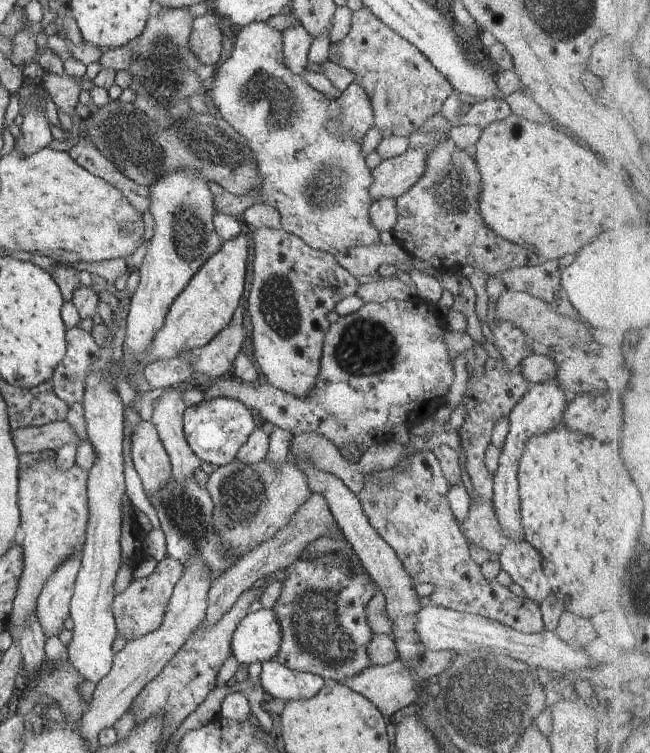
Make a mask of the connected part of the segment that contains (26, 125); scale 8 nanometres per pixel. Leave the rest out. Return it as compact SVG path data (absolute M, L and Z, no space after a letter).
M27 108L23 117L20 136L15 138L15 148L25 155L33 155L48 147L54 138L50 132L50 123L40 108Z

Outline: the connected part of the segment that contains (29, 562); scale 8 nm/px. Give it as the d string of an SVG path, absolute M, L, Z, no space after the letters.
M54 456L19 473L19 526L24 530L23 571L10 614L12 638L28 619L36 615L37 600L47 578L61 562L83 548L89 519L87 472L76 465L67 471L59 471L55 468Z

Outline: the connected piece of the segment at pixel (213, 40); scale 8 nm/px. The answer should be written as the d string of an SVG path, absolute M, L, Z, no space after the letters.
M208 12L193 20L189 36L190 50L200 64L212 66L222 58L222 31L218 27L218 16Z

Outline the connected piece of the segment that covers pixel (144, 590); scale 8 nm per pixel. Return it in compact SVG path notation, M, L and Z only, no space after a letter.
M165 557L157 563L154 572L146 578L136 579L114 597L112 610L117 634L128 641L155 631L164 620L164 615L176 583L183 573L183 564L174 557Z

